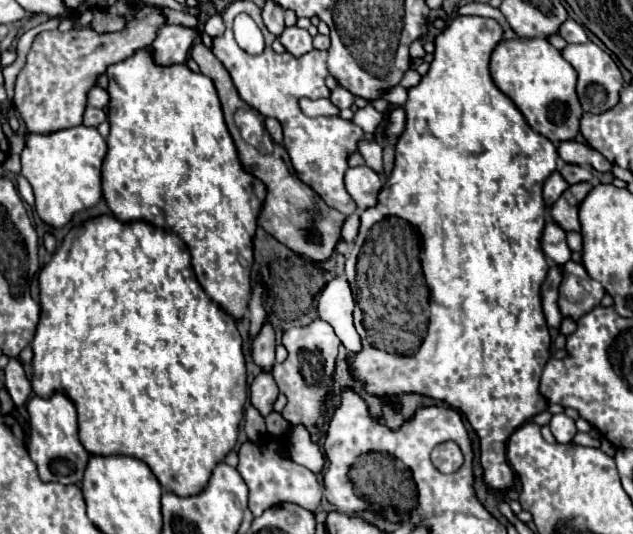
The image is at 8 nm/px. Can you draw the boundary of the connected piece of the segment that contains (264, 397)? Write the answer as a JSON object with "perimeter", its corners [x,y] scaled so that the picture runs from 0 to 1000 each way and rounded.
{"perimeter":[[[411,699],[395,721],[395,755],[420,781],[430,770],[430,758],[439,743],[439,725],[427,699]]]}

